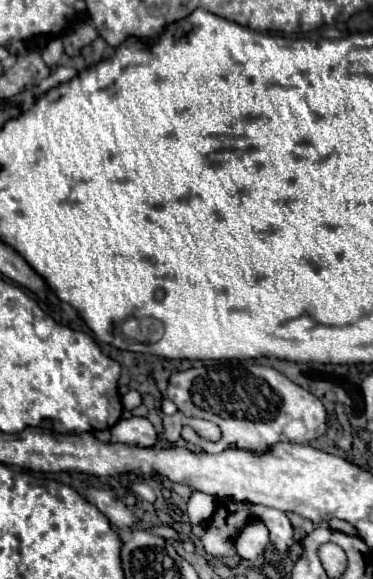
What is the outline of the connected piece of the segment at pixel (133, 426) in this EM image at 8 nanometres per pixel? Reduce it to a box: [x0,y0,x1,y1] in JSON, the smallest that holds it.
[111,417,157,447]

